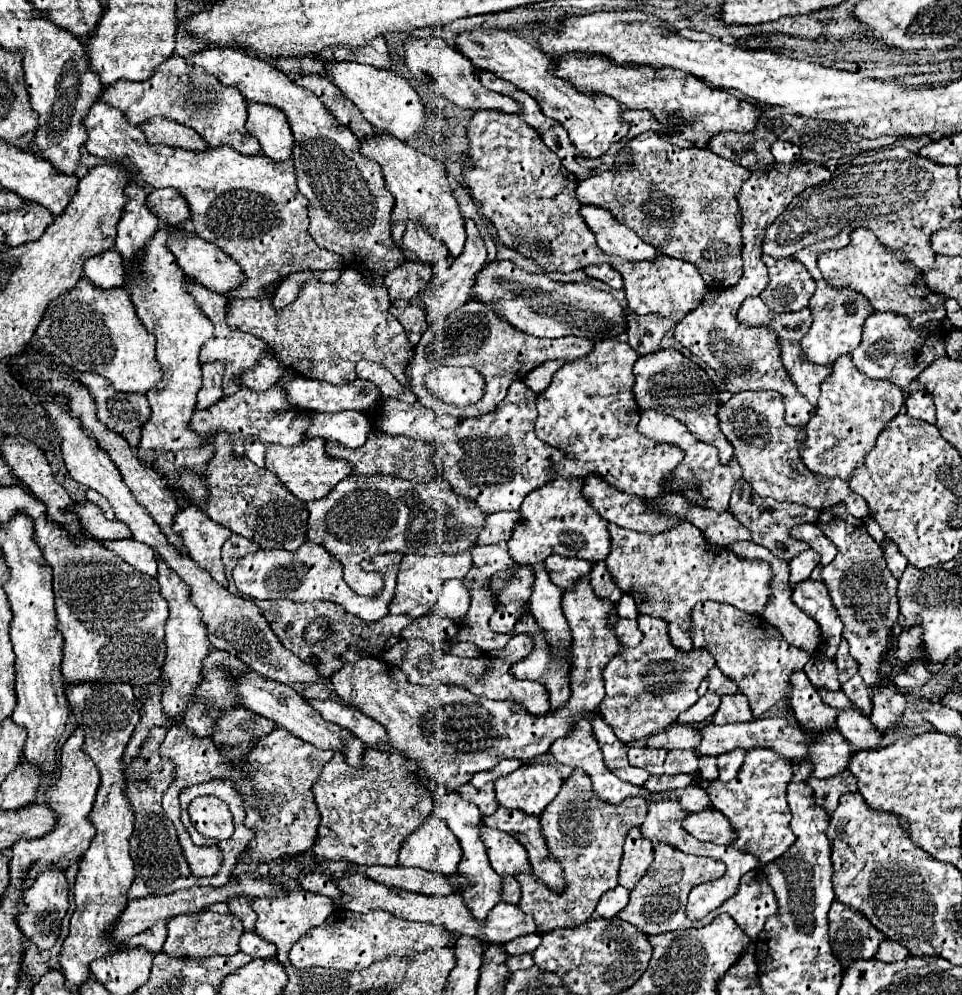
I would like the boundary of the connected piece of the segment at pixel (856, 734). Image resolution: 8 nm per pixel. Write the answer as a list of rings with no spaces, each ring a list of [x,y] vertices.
[[[842,709],[838,715],[838,731],[856,747],[856,749],[872,749],[880,747],[882,733],[872,727],[872,721],[854,709]]]

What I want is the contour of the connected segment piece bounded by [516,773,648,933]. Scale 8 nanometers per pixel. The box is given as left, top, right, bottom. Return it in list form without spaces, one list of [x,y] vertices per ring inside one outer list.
[[[572,773],[566,779],[568,789],[560,789],[556,799],[540,815],[542,833],[550,853],[560,861],[566,875],[564,895],[552,893],[538,877],[532,873],[516,875],[522,887],[520,909],[532,915],[542,933],[558,927],[576,927],[588,921],[600,901],[600,897],[618,885],[618,871],[622,859],[622,845],[632,827],[640,827],[646,819],[648,803],[644,797],[628,797],[624,803],[612,805],[602,801],[594,791],[590,781],[582,781],[586,773]]]

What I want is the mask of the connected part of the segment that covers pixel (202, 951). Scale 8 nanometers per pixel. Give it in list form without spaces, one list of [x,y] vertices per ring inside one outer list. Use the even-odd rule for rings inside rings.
[[[198,911],[196,915],[176,915],[168,921],[168,939],[162,951],[170,957],[212,957],[238,953],[238,939],[244,927],[232,913],[218,915],[212,911]]]

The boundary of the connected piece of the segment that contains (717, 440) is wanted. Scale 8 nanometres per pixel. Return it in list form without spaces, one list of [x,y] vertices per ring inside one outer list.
[[[674,347],[638,357],[638,361],[634,363],[634,377],[636,377],[634,397],[642,411],[654,409],[664,415],[676,417],[690,429],[690,433],[698,441],[708,441],[710,445],[718,447],[722,463],[728,463],[734,457],[732,445],[718,427],[718,417],[716,417],[720,407],[718,393],[714,391],[714,385],[708,383],[708,375],[700,367],[696,367],[688,357],[684,357]]]

